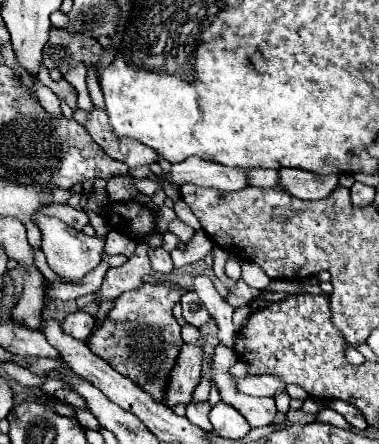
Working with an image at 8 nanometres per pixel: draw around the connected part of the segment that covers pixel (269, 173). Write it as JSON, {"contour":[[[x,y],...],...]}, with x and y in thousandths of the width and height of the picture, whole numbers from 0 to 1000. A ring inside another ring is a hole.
{"contour":[[[654,383],[649,387],[654,419],[681,419],[681,423],[723,423],[734,419],[734,383]]]}

